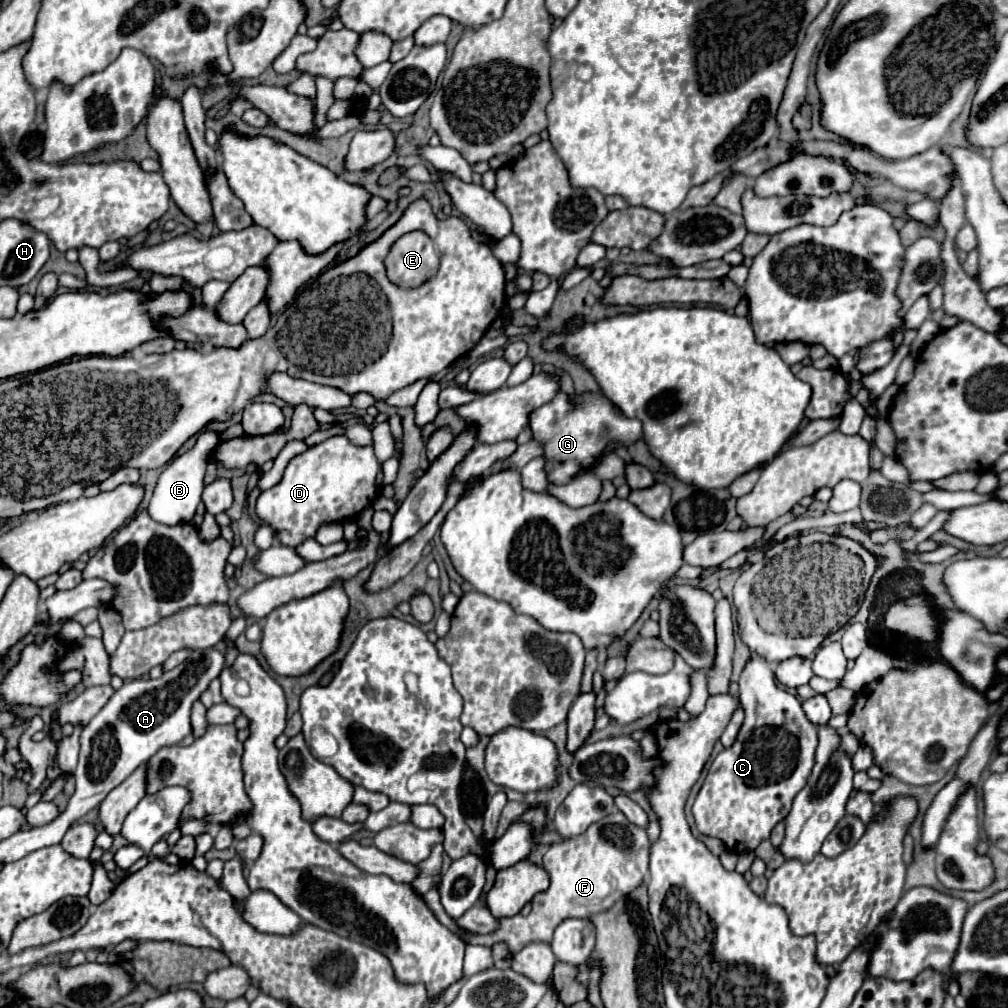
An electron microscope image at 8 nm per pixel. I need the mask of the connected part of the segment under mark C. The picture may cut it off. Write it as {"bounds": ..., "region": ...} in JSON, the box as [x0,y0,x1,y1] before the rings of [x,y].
{"bounds":[692,653,818,853],"region":[[[752,653],[738,683],[746,719],[736,743],[712,761],[692,805],[698,831],[720,839],[732,853],[756,849],[762,839],[770,837],[774,825],[784,821],[796,793],[810,779],[818,747],[818,727],[808,721],[794,695],[778,689],[768,661]]]}

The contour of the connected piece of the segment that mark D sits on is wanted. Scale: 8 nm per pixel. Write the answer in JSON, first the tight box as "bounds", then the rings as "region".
{"bounds":[256,435,380,545],"region":[[[344,435],[330,437],[288,463],[284,479],[260,495],[256,513],[274,529],[280,529],[280,545],[296,545],[304,537],[314,537],[318,525],[354,519],[362,509],[370,507],[378,497],[378,469],[380,463],[372,447],[356,447]]]}

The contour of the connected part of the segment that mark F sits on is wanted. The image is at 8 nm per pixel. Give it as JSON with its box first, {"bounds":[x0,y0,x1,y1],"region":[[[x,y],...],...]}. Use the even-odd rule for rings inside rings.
{"bounds":[462,813,650,955],"region":[[[610,813],[598,823],[592,823],[580,837],[550,845],[542,857],[542,867],[550,877],[550,885],[546,891],[534,895],[534,905],[528,917],[520,913],[514,917],[502,917],[498,927],[486,935],[462,931],[464,941],[484,947],[492,947],[502,941],[508,945],[512,955],[532,941],[550,943],[554,929],[564,919],[590,917],[592,913],[610,909],[620,897],[636,889],[648,873],[648,853],[650,841],[646,831],[628,823],[624,813]]]}

